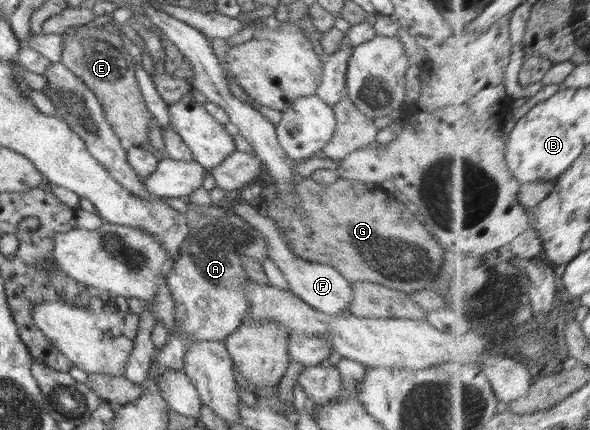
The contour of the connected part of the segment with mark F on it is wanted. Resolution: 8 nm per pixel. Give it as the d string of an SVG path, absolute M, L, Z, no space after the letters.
M240 200L238 204L232 205L230 211L238 215L238 217L242 217L242 219L246 220L246 223L252 225L254 229L258 229L264 235L264 239L268 241L266 242L268 258L283 273L292 293L321 313L332 316L347 313L352 301L352 287L349 281L334 266L319 264L318 262L308 261L300 257L297 258L283 242L278 226L276 226L272 219L264 217L258 212L256 203L247 203Z

